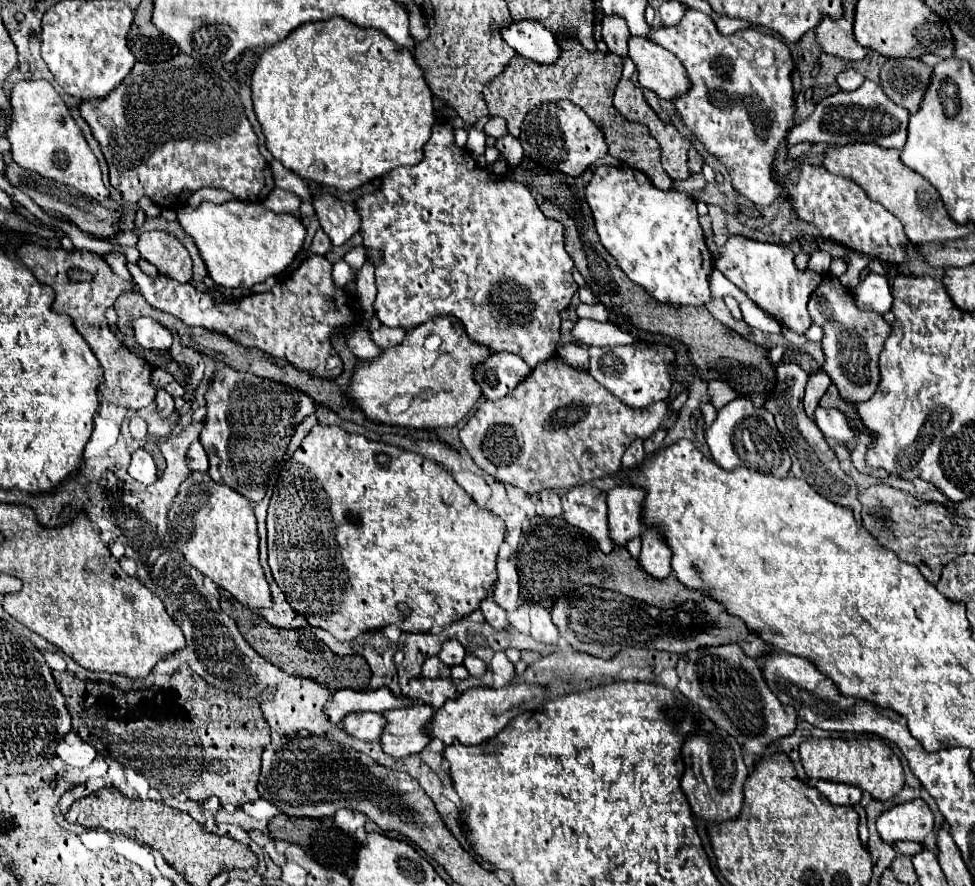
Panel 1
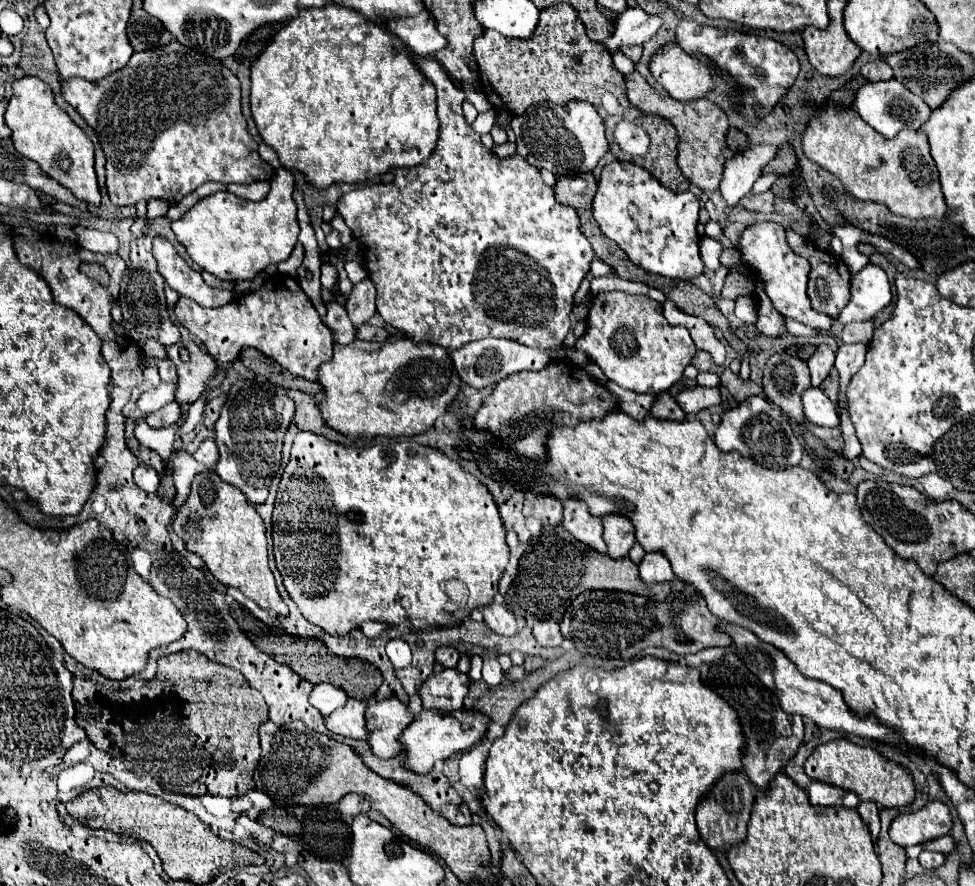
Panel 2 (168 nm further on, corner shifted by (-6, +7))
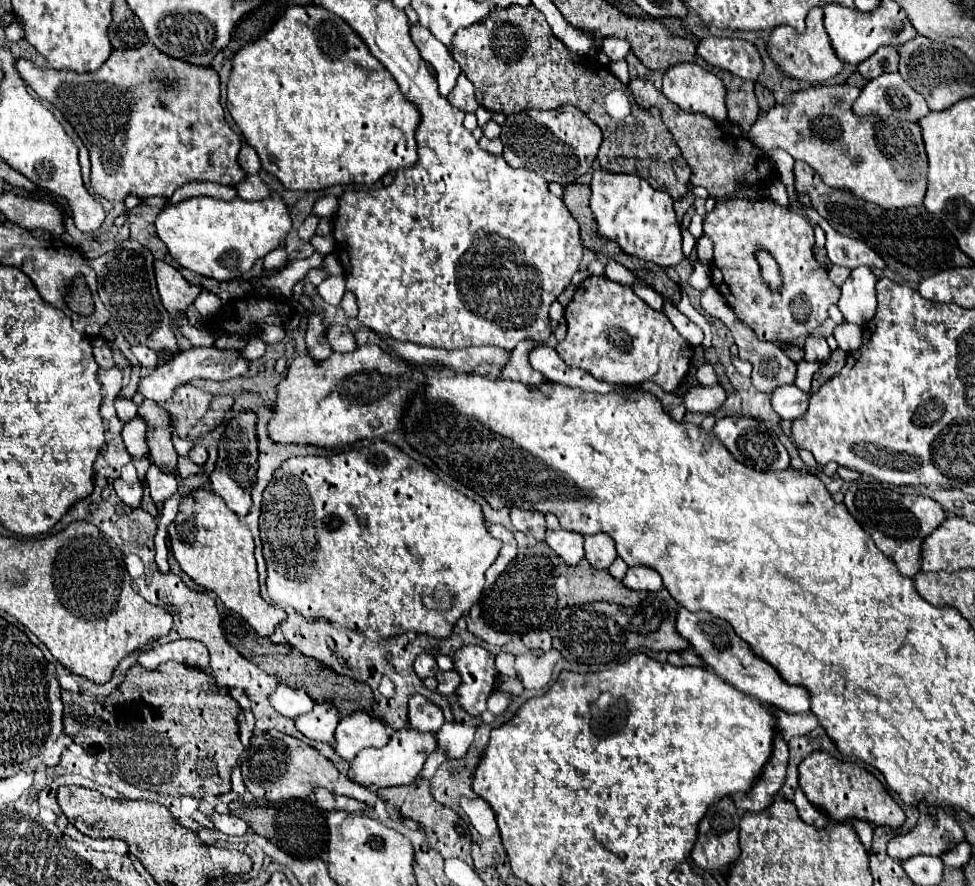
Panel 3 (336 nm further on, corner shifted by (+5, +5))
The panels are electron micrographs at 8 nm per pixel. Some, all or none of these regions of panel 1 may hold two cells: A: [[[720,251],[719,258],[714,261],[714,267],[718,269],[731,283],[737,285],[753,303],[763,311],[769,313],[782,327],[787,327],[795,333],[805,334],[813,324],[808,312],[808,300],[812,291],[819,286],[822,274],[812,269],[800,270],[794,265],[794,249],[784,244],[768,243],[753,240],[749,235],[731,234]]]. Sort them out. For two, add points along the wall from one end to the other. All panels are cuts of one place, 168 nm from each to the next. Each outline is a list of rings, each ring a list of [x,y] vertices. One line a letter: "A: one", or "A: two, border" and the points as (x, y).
A: one

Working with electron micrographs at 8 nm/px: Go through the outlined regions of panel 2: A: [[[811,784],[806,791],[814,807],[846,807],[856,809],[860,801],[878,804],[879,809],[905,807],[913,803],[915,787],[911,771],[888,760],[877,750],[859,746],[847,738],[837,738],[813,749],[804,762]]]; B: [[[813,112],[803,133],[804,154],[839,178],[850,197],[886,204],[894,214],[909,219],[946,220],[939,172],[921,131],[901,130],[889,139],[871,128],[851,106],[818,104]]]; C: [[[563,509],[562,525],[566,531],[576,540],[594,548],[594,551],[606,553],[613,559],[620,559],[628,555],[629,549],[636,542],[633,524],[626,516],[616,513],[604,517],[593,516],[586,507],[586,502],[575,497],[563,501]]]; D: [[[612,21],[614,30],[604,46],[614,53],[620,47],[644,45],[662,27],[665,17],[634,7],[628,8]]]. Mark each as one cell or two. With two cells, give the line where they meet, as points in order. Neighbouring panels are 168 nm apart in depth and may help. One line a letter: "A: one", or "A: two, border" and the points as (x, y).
A: two, border (812, 781), (818, 779), (821, 782), (830, 783), (833, 786), (852, 791), (860, 800)
B: one
C: two, border (602, 517), (602, 538), (605, 542), (606, 552)
D: one

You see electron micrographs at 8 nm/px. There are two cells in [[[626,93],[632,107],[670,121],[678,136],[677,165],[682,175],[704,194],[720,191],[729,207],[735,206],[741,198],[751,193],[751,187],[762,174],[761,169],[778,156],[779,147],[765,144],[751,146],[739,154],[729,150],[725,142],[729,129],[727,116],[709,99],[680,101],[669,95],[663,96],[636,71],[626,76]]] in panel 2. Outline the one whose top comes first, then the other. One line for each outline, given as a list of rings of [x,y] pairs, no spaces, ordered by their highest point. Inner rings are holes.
[[[634,71],[626,76],[626,93],[628,102],[640,112],[661,116],[670,121],[676,128],[678,136],[677,165],[682,175],[689,179],[690,184],[698,186],[704,194],[719,191],[724,162],[734,156],[728,149],[725,138],[728,131],[726,114],[708,99],[680,101],[671,96],[663,96],[650,86],[639,72]]]
[[[755,145],[724,162],[719,191],[729,207],[751,193],[761,169],[778,156],[778,150],[779,147],[772,145]]]

